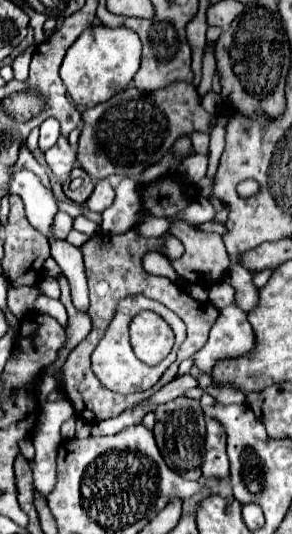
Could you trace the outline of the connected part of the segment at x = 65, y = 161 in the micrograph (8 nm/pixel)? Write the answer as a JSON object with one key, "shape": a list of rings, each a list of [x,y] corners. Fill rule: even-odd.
{"shape":[[[59,137],[59,141],[51,149],[45,151],[45,161],[59,179],[69,177],[75,163],[75,151],[69,147],[67,137]]]}

